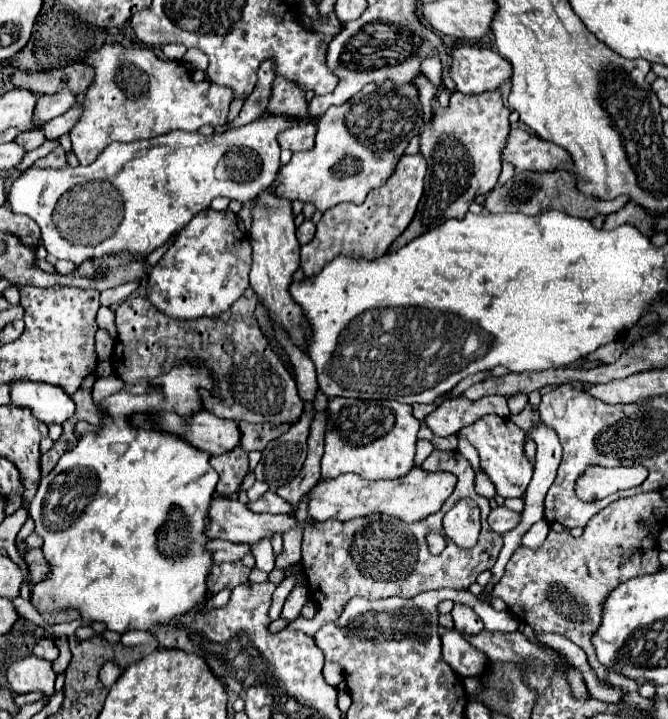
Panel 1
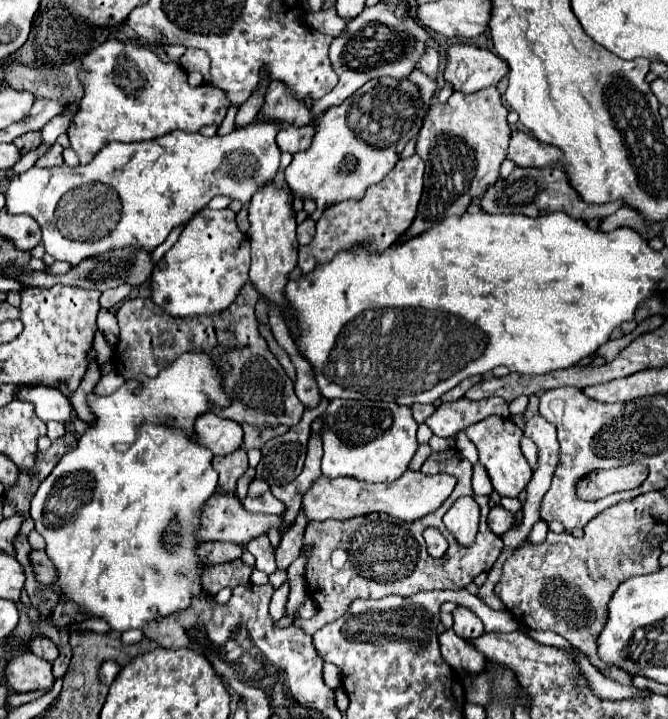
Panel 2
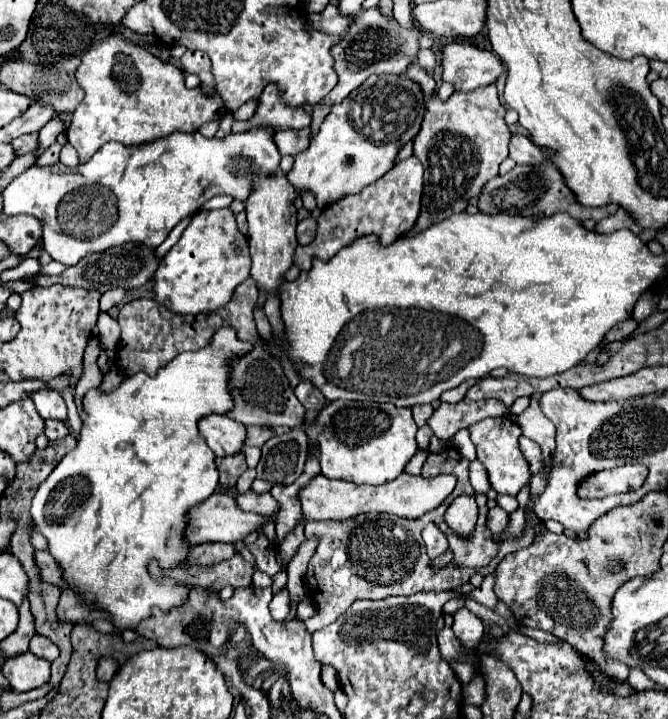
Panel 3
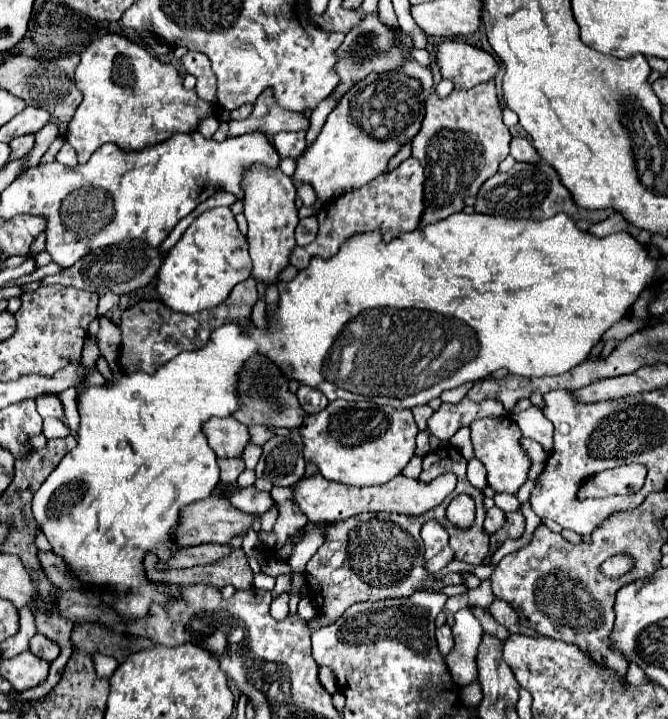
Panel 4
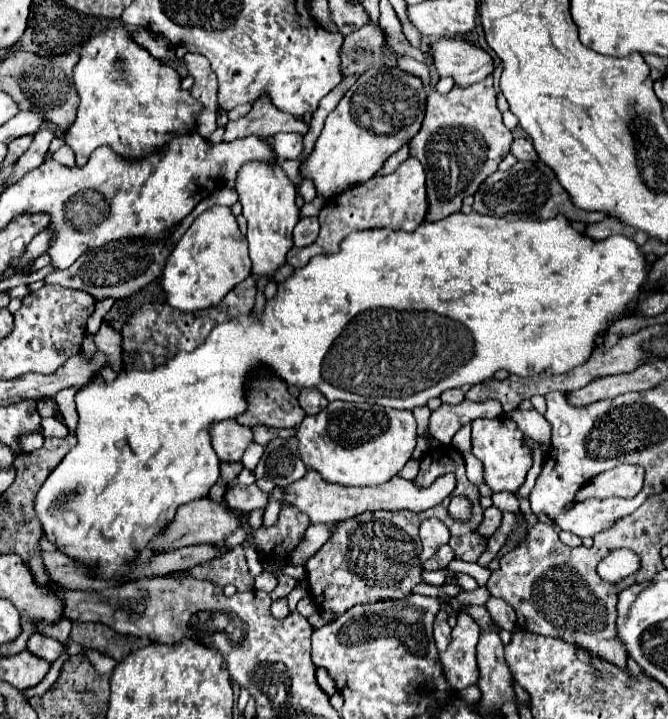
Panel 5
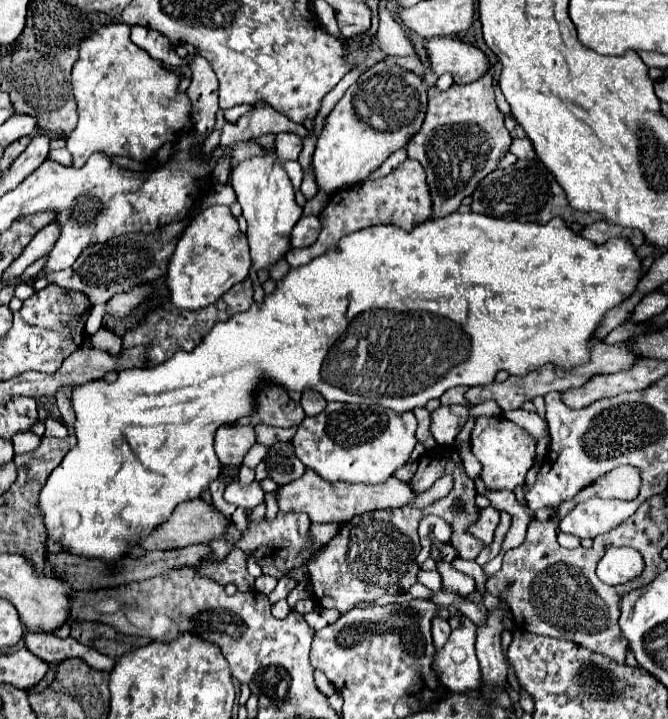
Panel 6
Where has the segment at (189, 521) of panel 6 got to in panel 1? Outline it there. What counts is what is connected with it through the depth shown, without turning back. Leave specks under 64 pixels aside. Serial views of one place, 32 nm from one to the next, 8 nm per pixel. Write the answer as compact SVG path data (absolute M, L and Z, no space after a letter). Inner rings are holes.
M214 496L212 498L212 508L208 508L208 538L210 540L228 540L228 542L238 542L238 544L252 544L262 538L270 538L274 532L284 534L290 528L296 526L294 516L286 514L256 514L246 508L236 496L234 498L224 498L224 496Z

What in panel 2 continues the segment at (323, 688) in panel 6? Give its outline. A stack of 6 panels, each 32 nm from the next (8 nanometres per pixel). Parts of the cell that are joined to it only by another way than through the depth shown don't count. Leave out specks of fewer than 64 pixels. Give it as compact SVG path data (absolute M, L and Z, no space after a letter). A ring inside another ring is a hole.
M324 664L322 678L324 678L326 686L330 686L332 690L336 690L340 686L340 670L334 664Z

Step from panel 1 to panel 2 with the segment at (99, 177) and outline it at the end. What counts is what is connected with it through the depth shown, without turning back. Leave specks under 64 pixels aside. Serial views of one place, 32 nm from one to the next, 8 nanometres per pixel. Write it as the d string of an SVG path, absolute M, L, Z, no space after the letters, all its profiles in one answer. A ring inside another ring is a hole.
M274 122L250 124L242 130L234 130L226 136L206 138L198 132L170 132L166 136L122 144L108 142L86 166L56 166L56 168L38 168L32 166L24 174L16 176L4 192L6 212L10 214L28 214L42 226L42 244L54 260L68 262L76 266L88 256L104 254L106 250L134 246L146 248L152 252L160 246L168 234L188 222L196 212L200 212L214 196L230 196L240 202L248 202L260 184L274 180L280 168L280 148L276 144L276 134L282 126Z

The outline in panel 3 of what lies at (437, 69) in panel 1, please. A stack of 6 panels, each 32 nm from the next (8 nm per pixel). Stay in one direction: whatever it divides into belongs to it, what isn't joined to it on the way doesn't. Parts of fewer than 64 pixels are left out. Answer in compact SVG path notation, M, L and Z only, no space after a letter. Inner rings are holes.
M421 49L417 54L418 63L422 66L430 75L432 75L435 66L438 64L438 58L436 54L430 49Z

